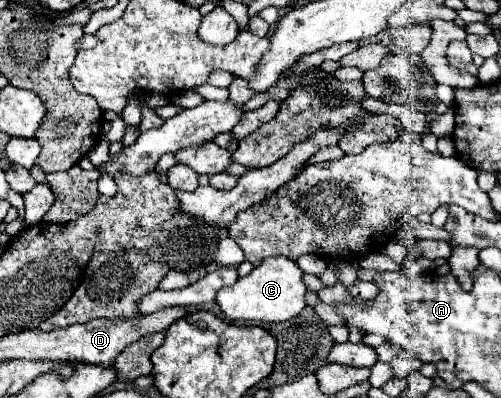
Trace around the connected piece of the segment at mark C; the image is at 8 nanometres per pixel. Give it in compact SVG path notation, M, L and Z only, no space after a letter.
M269 258L263 260L251 274L237 278L233 286L225 286L217 292L215 302L229 320L263 320L263 322L283 322L295 318L305 308L305 284L303 272L297 262L289 258Z

